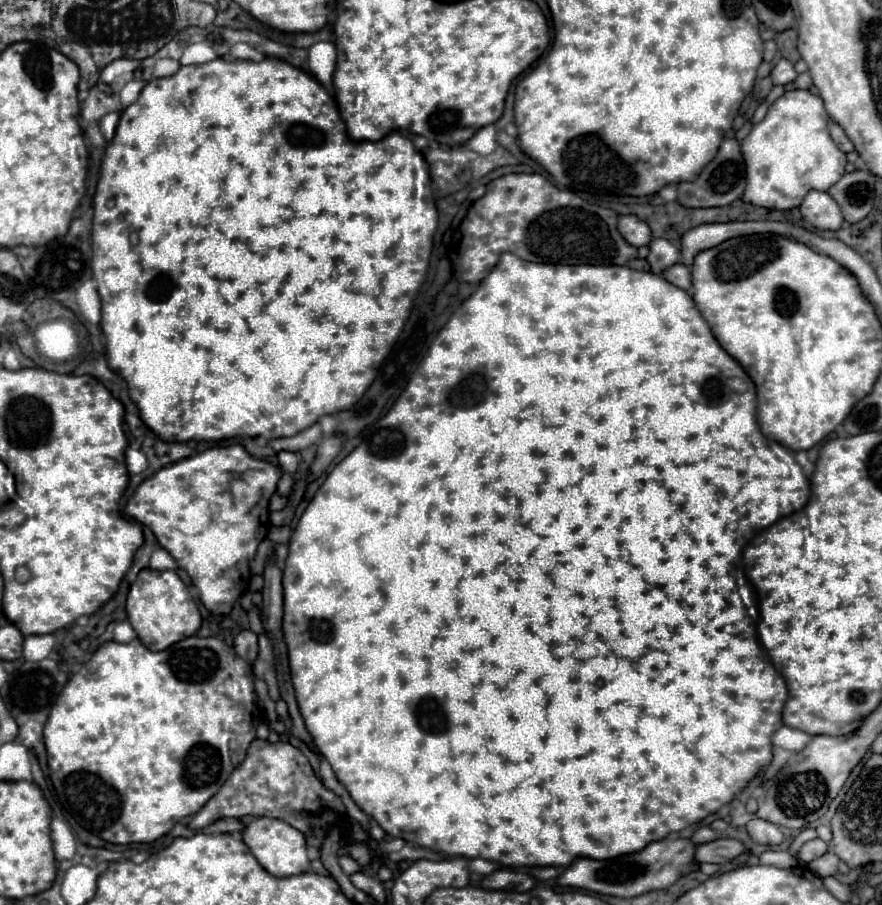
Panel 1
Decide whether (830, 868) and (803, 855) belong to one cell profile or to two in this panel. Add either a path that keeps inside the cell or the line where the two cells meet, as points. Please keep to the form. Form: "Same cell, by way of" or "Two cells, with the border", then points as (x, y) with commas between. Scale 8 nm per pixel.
Two cells, with the border (807, 866), (808, 863), (811, 863), (814, 859), (819, 859), (822, 855), (825, 855), (828, 852)

